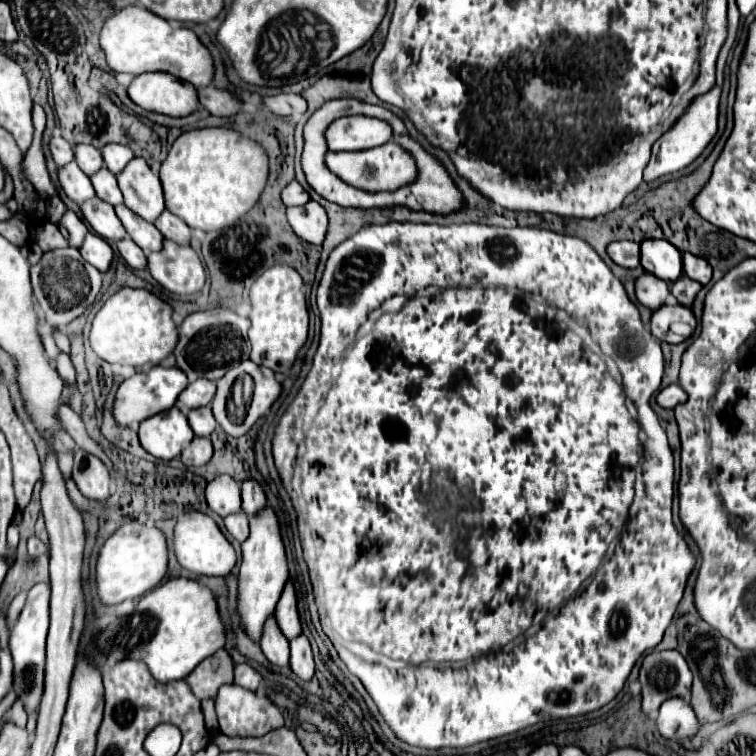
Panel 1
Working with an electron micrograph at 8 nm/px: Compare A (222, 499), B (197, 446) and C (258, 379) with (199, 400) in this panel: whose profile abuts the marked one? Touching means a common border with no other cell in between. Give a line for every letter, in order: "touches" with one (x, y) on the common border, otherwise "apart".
A: apart
B: apart
C: touches (214, 394)

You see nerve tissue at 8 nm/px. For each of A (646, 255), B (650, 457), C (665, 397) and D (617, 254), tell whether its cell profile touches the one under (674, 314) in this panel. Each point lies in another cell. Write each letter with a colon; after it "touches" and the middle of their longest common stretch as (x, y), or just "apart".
A: apart
B: touches (655, 337)
C: apart
D: apart

